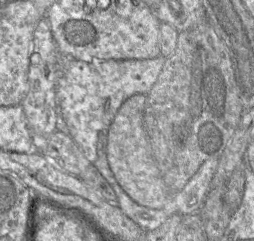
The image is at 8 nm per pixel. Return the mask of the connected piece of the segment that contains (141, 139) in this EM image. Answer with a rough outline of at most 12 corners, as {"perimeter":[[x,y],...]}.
{"perimeter":[[146,94],[121,105],[107,158],[132,200],[162,209],[172,192],[145,129]]}

